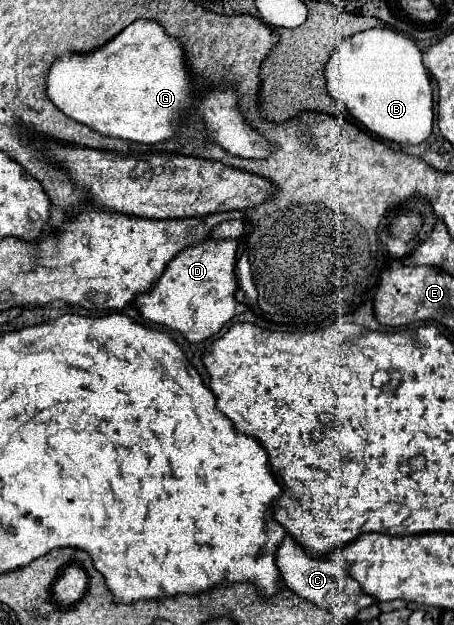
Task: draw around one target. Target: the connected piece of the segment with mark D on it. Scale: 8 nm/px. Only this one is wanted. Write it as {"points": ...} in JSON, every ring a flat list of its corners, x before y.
{"points":[[206,239,196,247,184,249,176,259,172,259,172,263,168,263,154,289,136,299,142,317,182,333,190,343,216,335,232,317,246,311,246,305,238,303,234,297,236,251,236,239]]}

